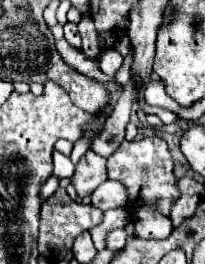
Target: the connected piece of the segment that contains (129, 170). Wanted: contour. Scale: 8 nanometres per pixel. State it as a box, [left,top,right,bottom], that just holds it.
[108,136,178,216]

